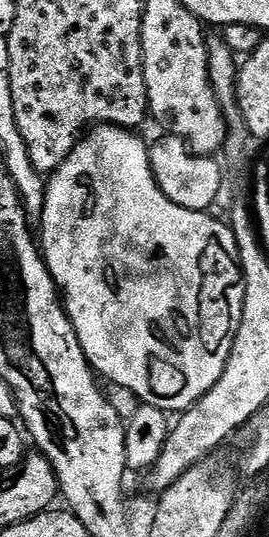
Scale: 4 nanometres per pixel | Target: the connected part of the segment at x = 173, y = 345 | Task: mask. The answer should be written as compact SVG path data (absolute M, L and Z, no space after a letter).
M107 124L87 130L75 141L64 164L60 164L60 168L49 175L46 184L46 199L40 219L40 249L42 257L46 259L46 267L49 268L64 299L66 314L80 340L80 348L84 348L84 356L93 366L95 375L103 379L106 377L108 381L123 386L128 393L138 397L139 403L167 412L181 412L196 405L220 380L240 328L246 283L242 276L242 261L233 229L227 223L225 226L220 219L213 218L213 213L189 210L172 204L172 200L168 200L168 196L164 196L164 192L160 192L156 184L156 176L150 167L147 143L142 143L136 135L134 130Z

